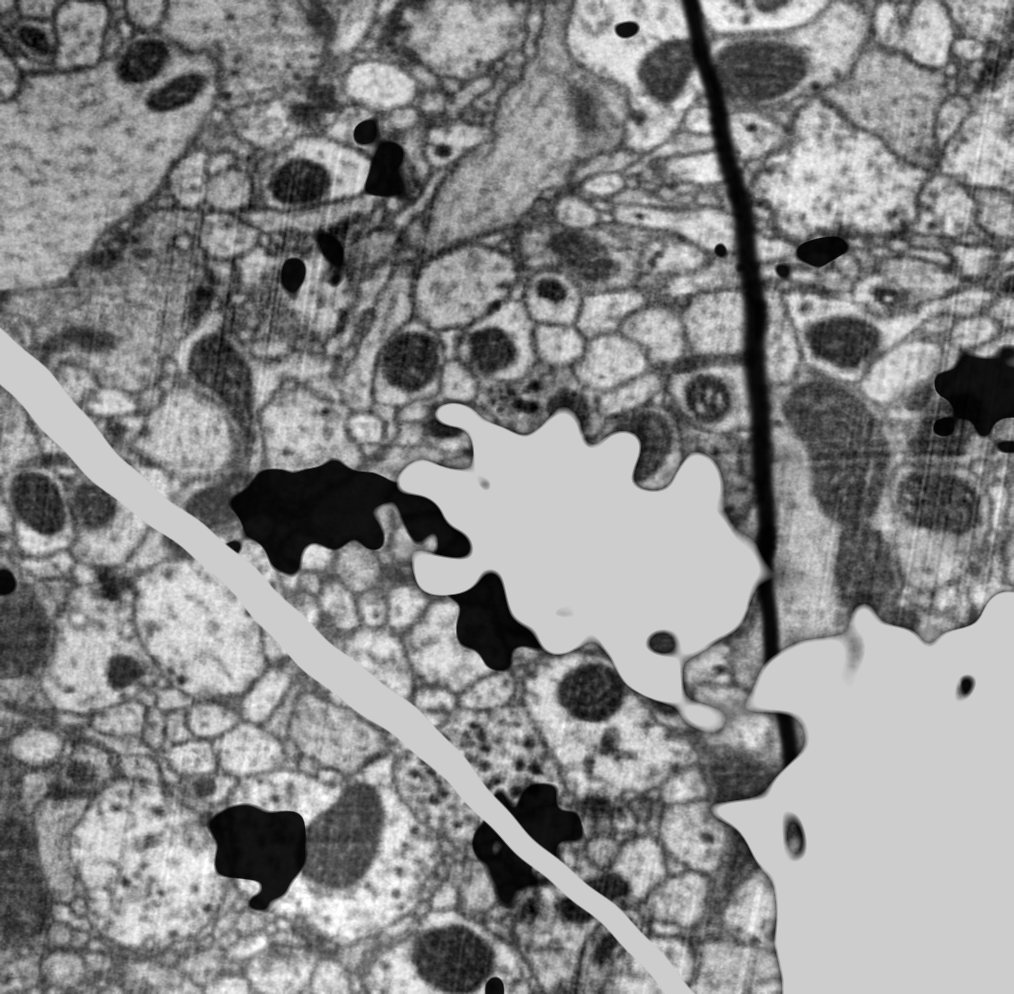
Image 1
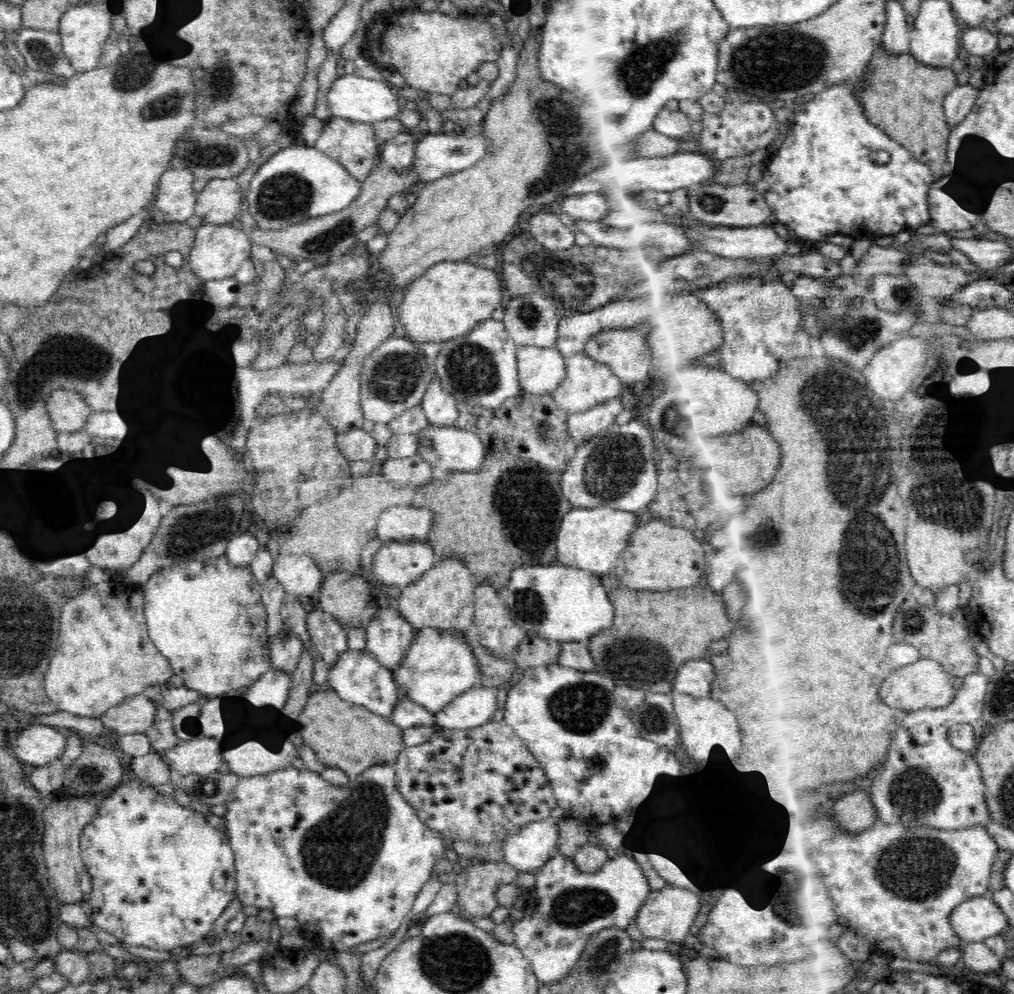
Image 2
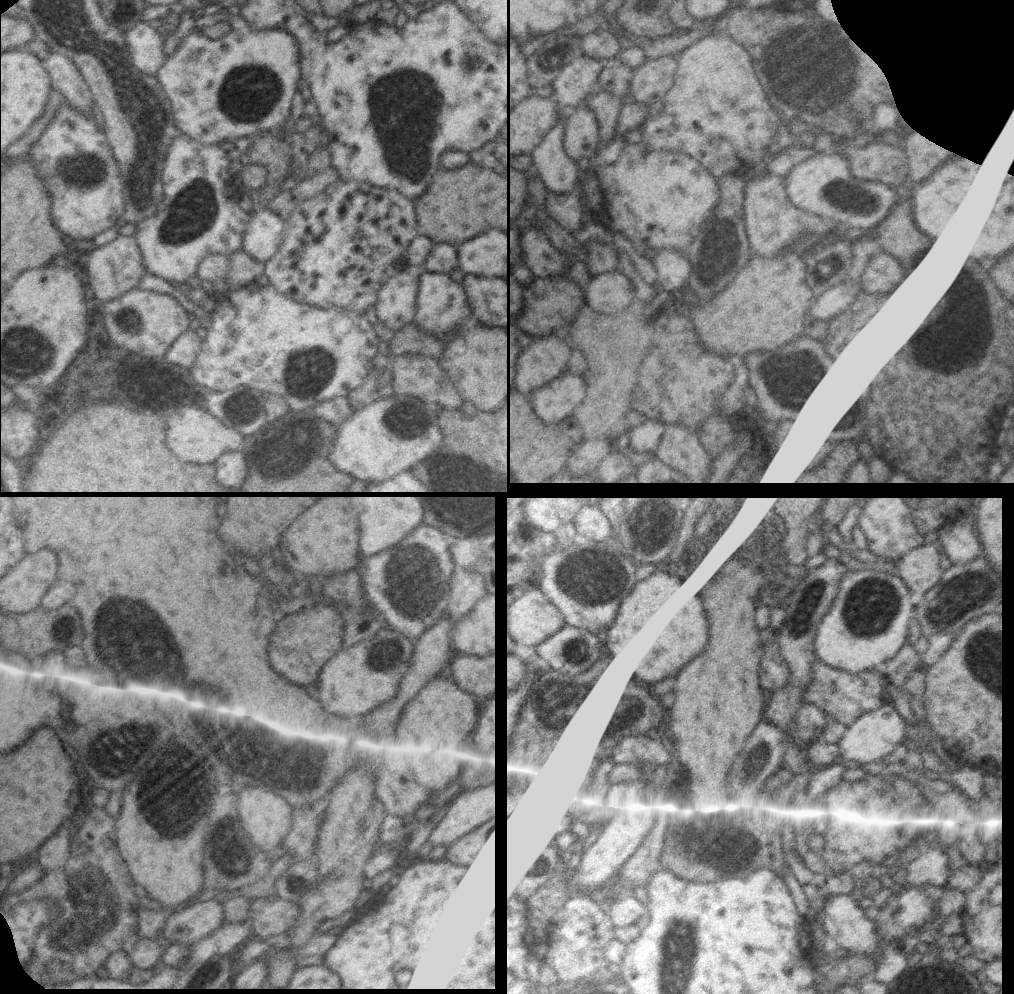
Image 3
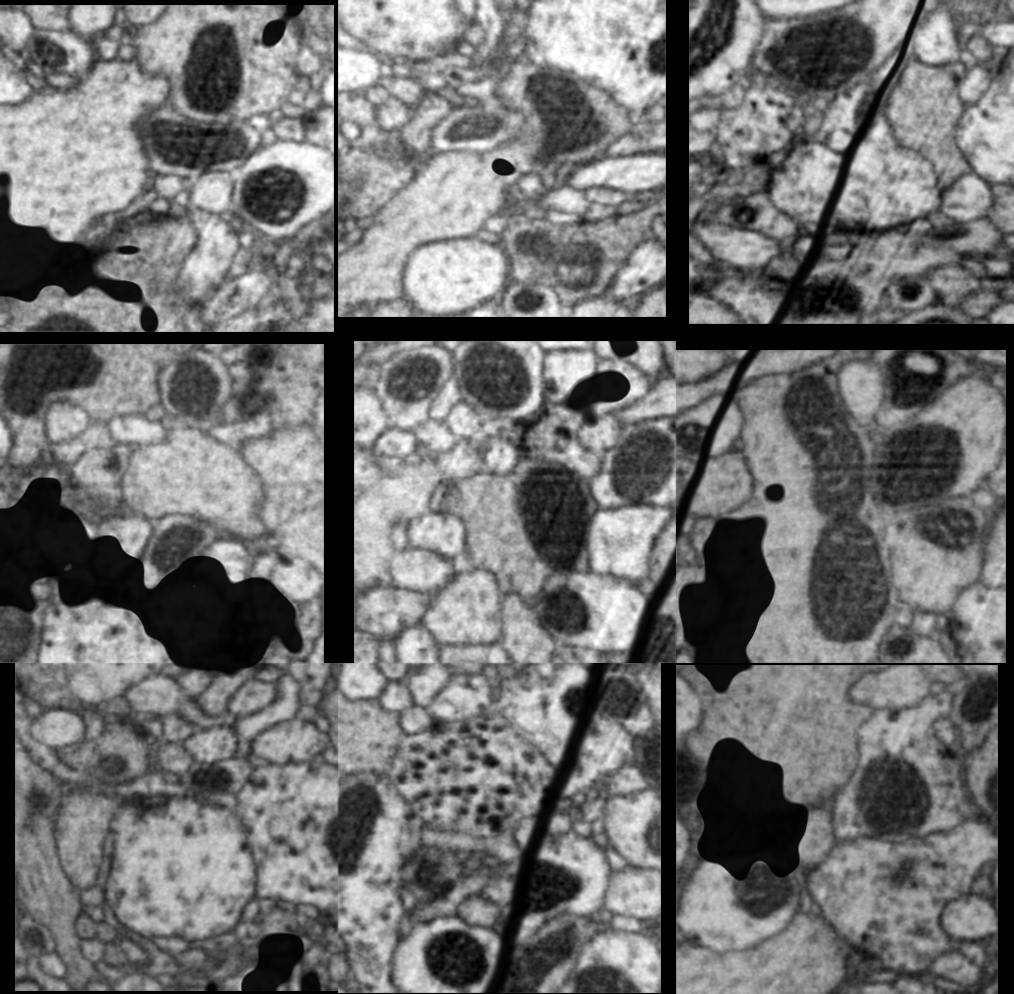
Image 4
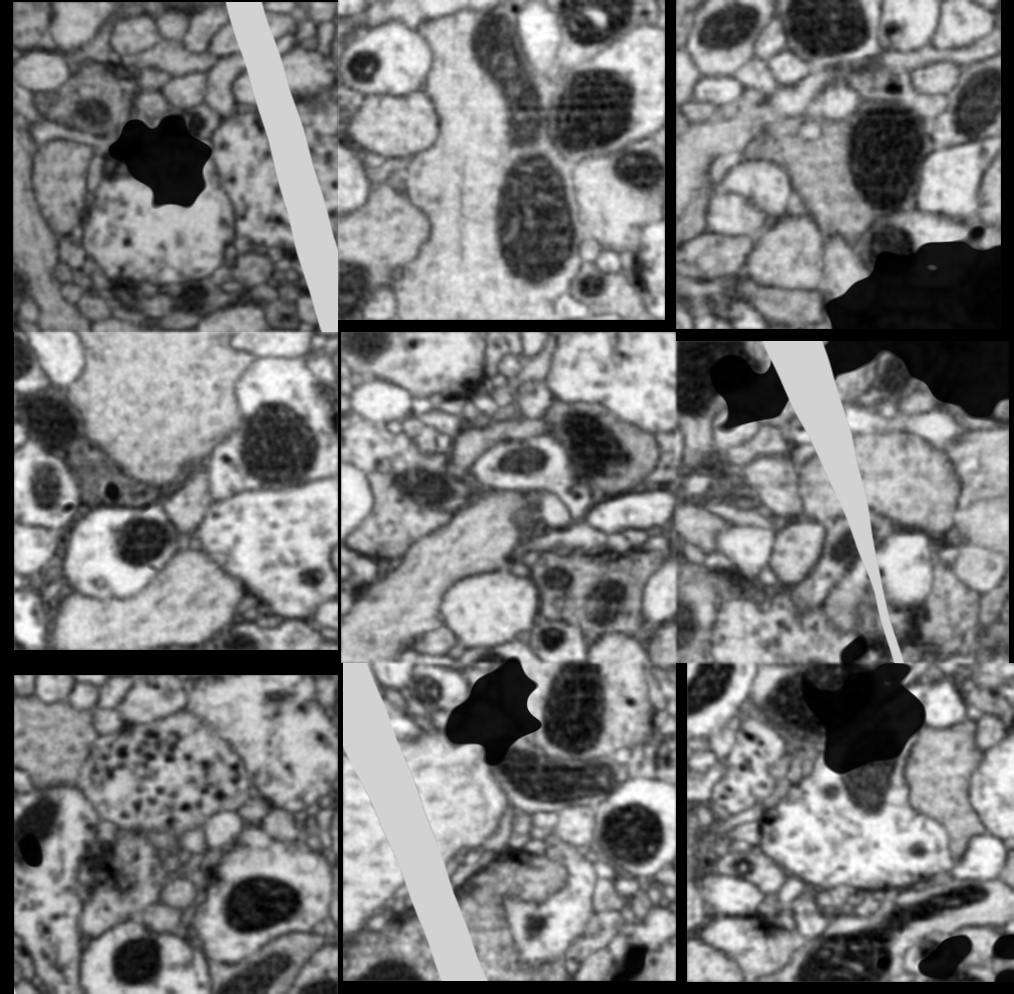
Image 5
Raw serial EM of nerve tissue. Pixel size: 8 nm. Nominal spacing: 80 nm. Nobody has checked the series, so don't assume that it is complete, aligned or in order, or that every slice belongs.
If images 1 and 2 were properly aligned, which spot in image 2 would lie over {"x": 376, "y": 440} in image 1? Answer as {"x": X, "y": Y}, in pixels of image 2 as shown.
{"x": 361, "y": 459}

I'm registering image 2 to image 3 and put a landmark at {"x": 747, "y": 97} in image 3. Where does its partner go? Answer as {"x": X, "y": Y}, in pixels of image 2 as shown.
{"x": 73, "y": 640}

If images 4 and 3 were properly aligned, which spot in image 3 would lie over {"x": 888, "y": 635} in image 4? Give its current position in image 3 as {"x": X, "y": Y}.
{"x": 77, "y": 631}

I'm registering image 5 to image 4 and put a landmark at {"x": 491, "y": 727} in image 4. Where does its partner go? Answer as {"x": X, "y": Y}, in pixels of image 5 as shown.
{"x": 181, "y": 728}

